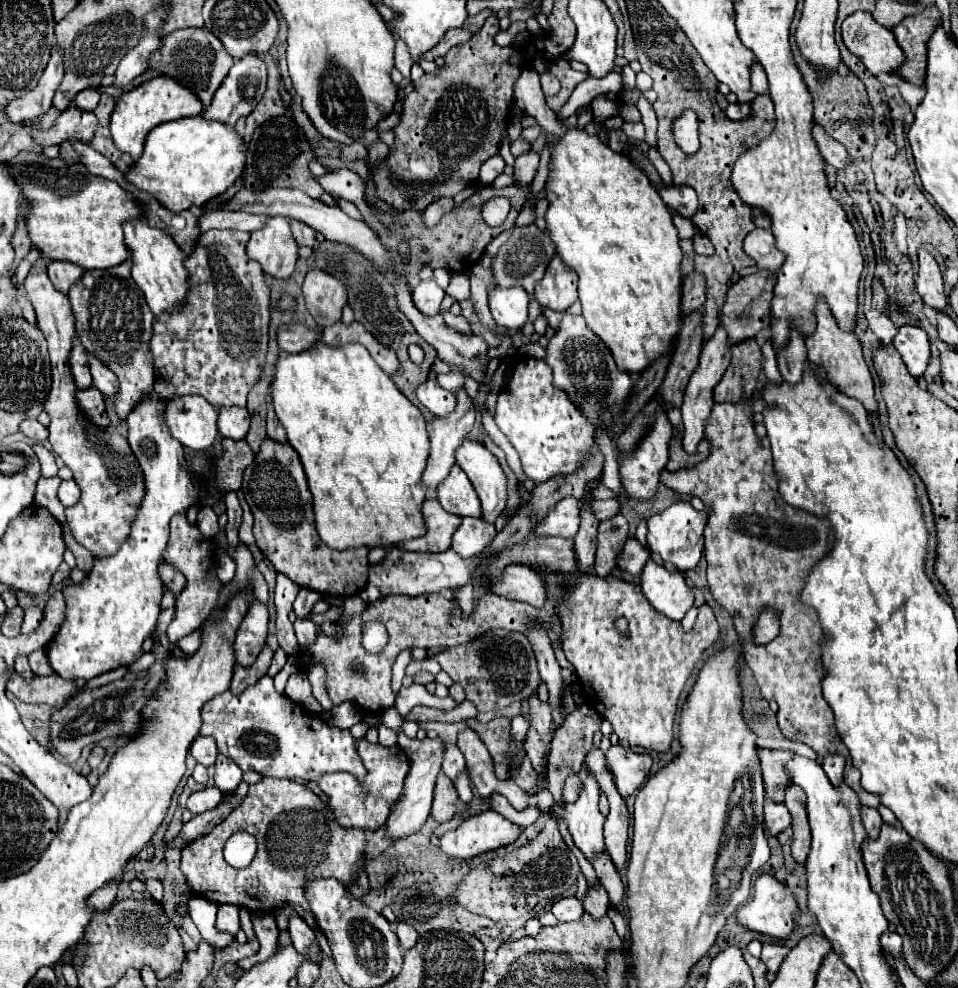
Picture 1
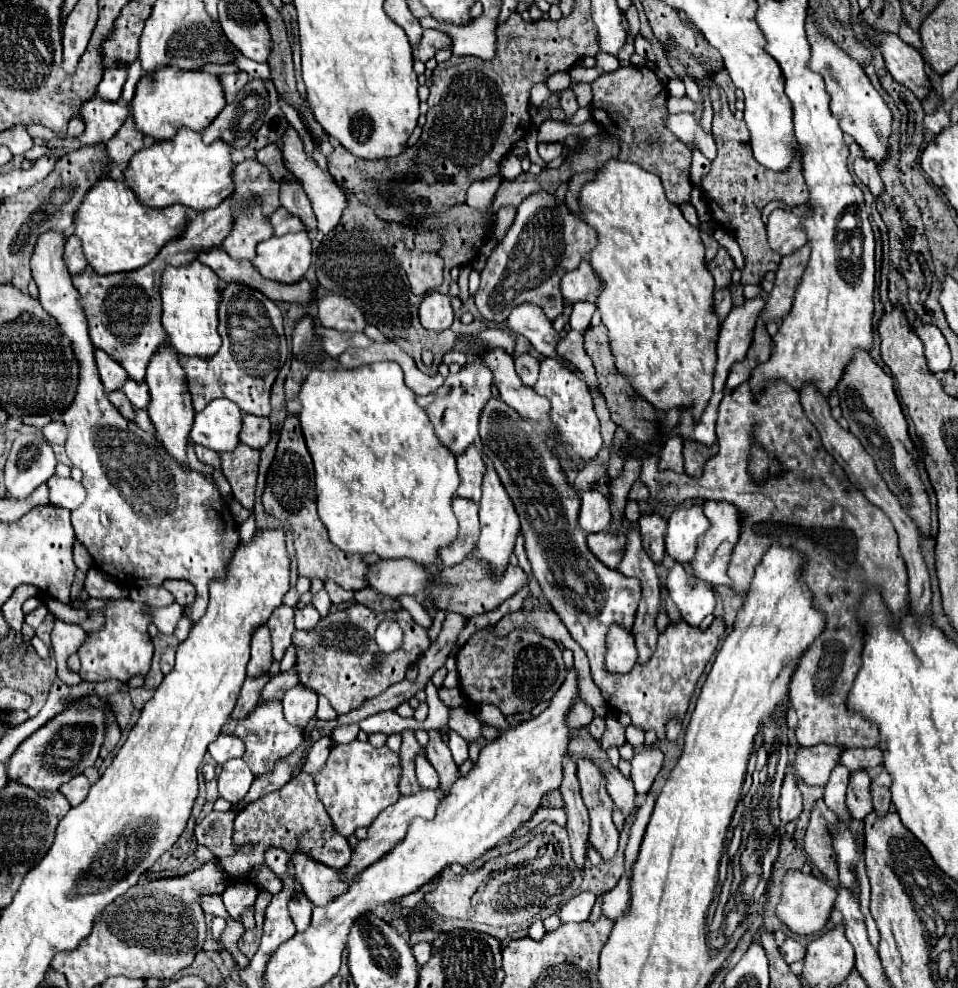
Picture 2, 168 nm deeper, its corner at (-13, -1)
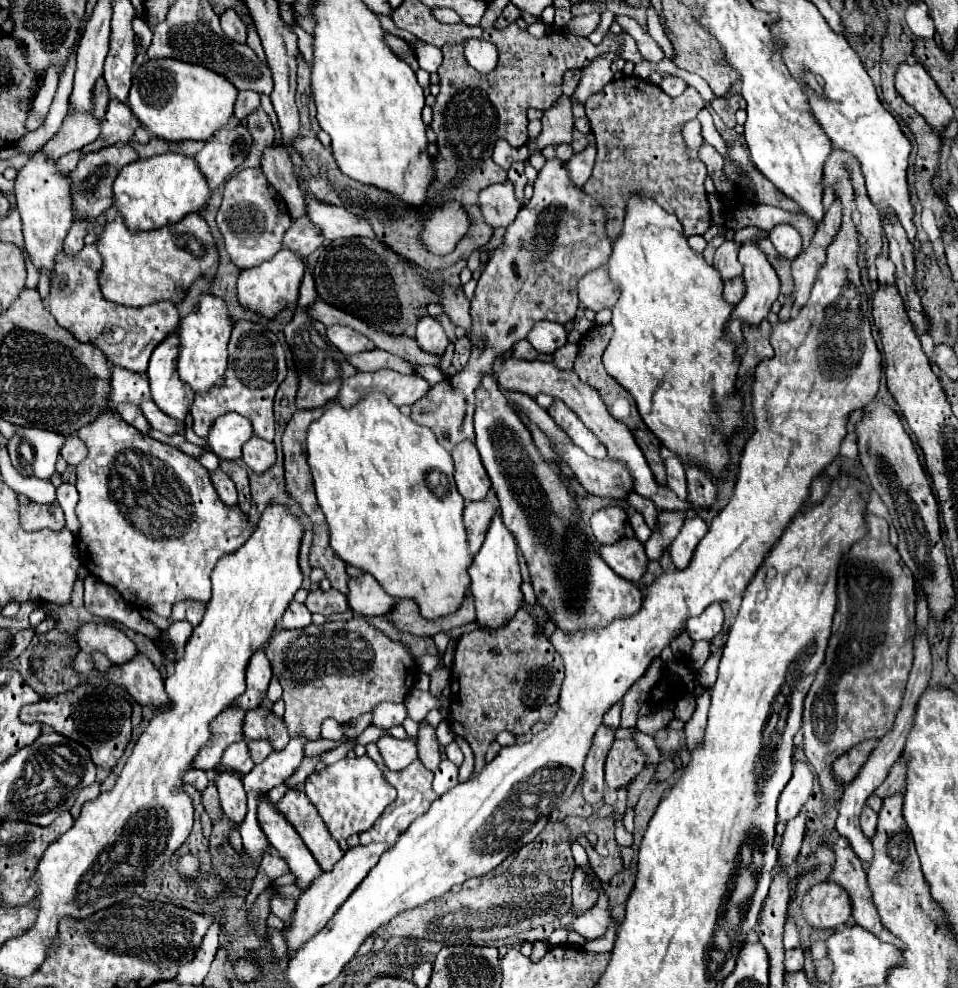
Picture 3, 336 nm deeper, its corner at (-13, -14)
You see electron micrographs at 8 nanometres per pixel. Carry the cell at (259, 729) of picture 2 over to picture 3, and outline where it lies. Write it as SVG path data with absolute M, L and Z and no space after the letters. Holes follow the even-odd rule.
M246 740L246 742L248 742L248 750L254 764L260 764L274 752L274 746L270 744L270 740Z

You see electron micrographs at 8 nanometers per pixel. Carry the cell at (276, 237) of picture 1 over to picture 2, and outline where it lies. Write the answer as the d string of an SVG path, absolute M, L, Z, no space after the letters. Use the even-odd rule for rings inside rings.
M306 231L288 233L262 241L252 265L256 271L278 283L298 283L310 267L310 239Z

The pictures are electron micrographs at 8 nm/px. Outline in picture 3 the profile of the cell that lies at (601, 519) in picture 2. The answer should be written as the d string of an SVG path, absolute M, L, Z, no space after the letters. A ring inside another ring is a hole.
M608 506L596 510L590 518L590 528L598 544L612 544L624 536L624 522L626 512L620 506Z

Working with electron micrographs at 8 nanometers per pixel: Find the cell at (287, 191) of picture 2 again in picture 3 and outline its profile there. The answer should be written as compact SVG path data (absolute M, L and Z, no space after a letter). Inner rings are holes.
M282 144L280 146L270 146L270 148L264 150L264 154L262 154L262 166L260 168L266 174L268 182L276 188L276 192L286 202L292 220L306 216L304 194L302 194L298 182L294 180L292 164L290 164L288 152L284 150Z

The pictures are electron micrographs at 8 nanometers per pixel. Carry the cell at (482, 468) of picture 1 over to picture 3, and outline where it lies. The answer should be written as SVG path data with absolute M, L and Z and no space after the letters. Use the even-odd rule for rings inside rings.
M500 512L494 514L490 528L486 532L486 540L480 552L474 556L468 568L468 574L472 580L470 590L476 602L478 622L484 624L484 628L488 630L496 630L504 626L508 620L512 620L512 616L516 614L522 602L522 592L520 592L522 578L520 578L520 566L518 566L518 546L516 546L512 532L504 526Z

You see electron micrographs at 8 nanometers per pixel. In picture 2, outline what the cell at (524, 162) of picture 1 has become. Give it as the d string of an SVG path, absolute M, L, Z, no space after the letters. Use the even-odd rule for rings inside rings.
M538 143L538 155L542 157L542 161L552 161L560 157L562 149L564 149L562 143Z

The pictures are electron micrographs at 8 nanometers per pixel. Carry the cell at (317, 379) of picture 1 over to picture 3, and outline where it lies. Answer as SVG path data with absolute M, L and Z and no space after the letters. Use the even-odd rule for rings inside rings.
M372 390L350 408L344 408L338 400L326 402L324 414L310 424L306 442L316 498L330 526L332 550L346 564L372 574L390 596L414 598L422 616L436 618L454 612L470 586L466 570L472 558L462 522L464 498L458 494L452 478L452 456L438 444L434 432L414 424L410 416L404 416L390 404L384 392ZM430 472L442 472L442 476L446 476L446 496L438 496L438 492L426 484Z

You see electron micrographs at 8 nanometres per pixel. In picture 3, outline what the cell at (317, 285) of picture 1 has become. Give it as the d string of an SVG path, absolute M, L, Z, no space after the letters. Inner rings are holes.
M340 324L328 326L326 328L326 336L344 356L350 356L350 354L362 352L362 350L372 350L374 348L372 340L368 340L364 334L352 330L350 326L340 326Z

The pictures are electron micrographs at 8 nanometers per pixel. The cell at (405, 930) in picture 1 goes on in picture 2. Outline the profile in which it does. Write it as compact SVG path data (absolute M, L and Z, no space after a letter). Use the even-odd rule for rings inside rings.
M418 943L418 945L414 945L412 953L414 953L414 957L416 957L416 961L418 961L420 967L426 965L428 959L430 959L430 943Z

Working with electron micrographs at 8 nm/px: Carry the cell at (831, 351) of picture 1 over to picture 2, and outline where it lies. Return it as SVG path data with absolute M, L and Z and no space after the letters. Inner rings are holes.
M856 351L854 361L848 365L842 381L836 387L840 397L842 415L850 431L860 439L866 453L874 459L878 473L898 497L906 515L916 523L920 535L930 535L930 499L916 469L916 447L908 435L908 423L894 393L892 377L886 375L866 351Z

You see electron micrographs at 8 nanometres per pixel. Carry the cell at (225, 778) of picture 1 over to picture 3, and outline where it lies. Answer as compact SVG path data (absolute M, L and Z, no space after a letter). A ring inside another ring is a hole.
M224 772L216 778L216 788L220 794L220 806L228 820L240 824L246 816L246 790L240 776Z

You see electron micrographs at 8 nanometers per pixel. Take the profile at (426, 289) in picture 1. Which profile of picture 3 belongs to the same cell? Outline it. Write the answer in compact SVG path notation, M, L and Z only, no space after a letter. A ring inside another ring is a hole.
M424 316L422 320L418 320L416 340L420 348L424 348L426 352L434 352L434 354L444 354L448 346L448 336L442 324L434 316Z

